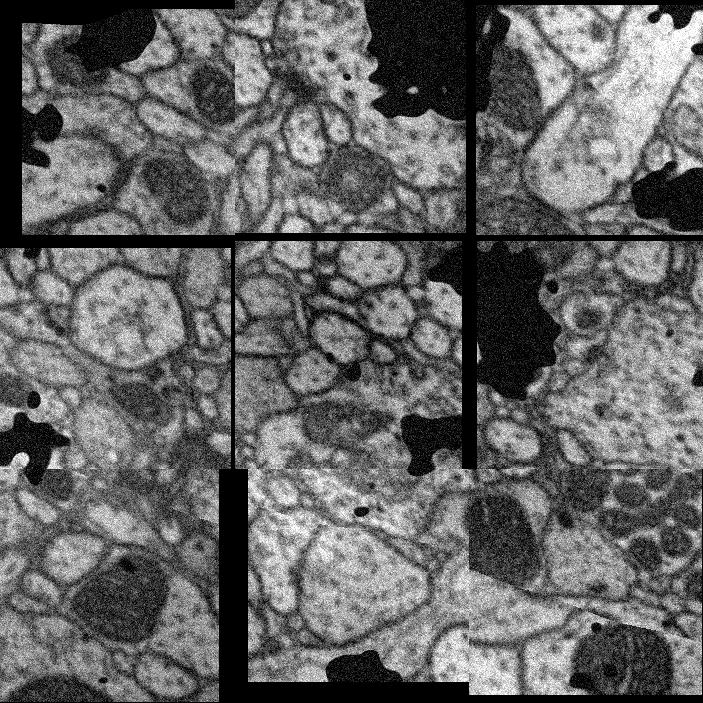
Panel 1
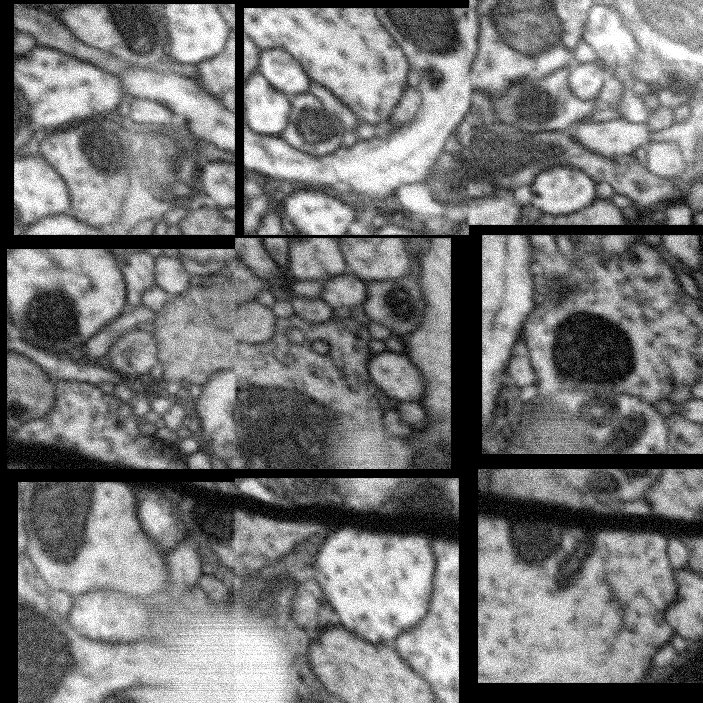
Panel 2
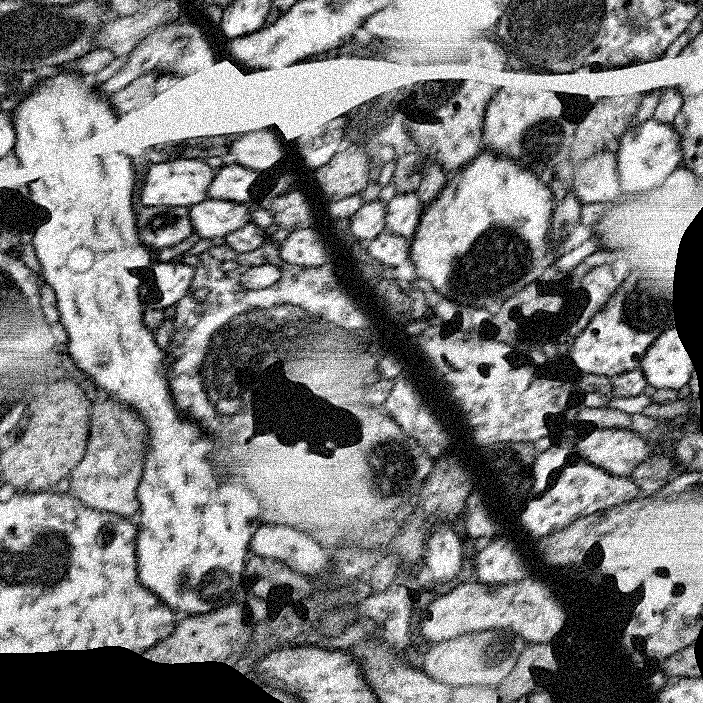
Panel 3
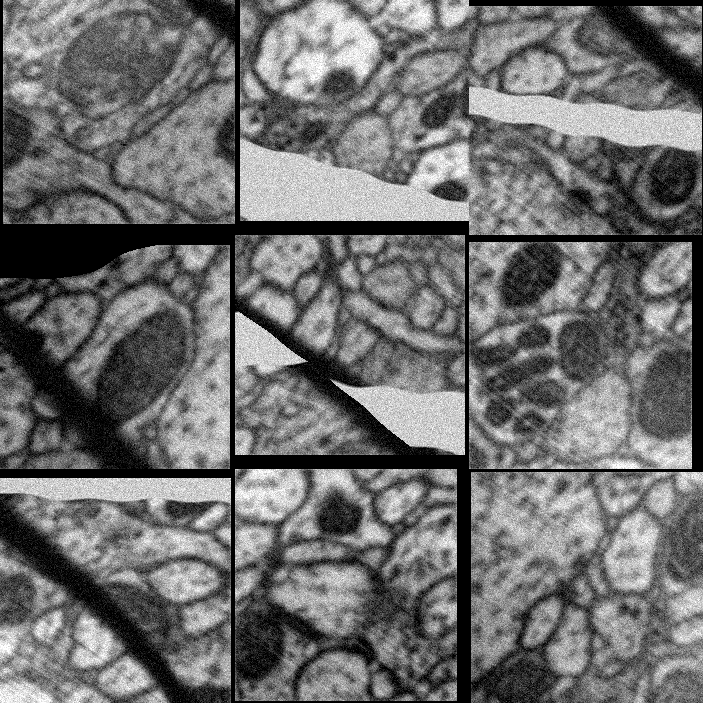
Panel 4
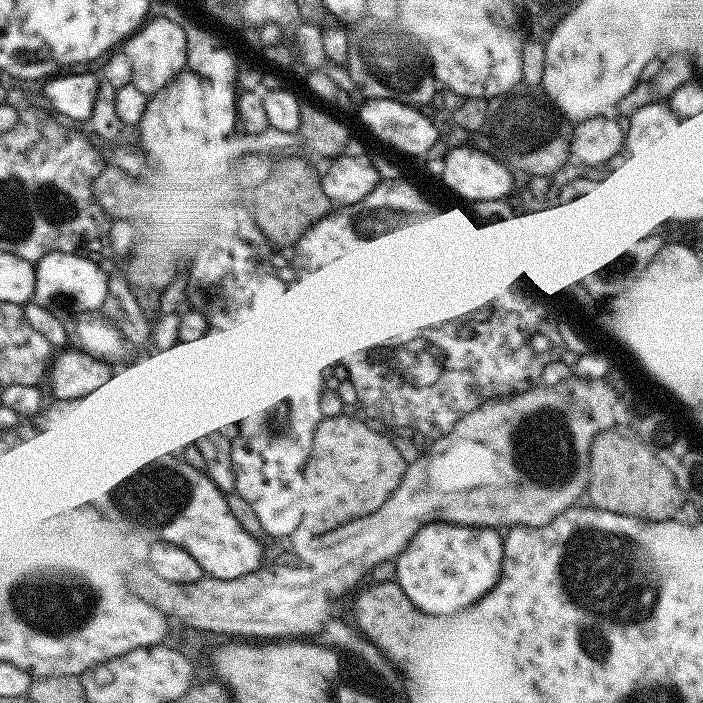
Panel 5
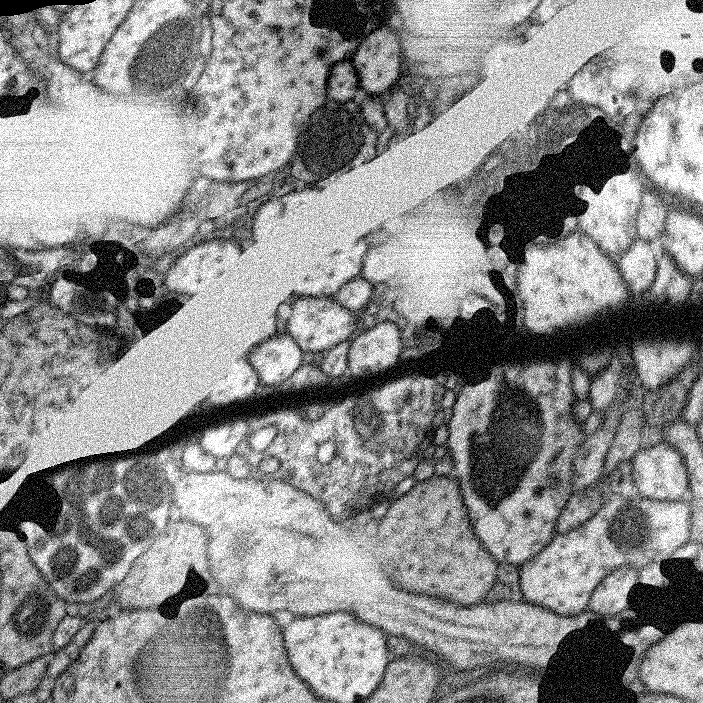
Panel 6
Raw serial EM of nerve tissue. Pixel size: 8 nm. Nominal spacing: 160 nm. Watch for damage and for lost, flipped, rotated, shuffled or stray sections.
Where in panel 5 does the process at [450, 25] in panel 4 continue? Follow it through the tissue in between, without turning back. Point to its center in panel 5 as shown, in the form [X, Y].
[76, 95]

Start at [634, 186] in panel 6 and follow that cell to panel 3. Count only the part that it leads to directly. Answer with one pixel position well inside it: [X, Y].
[532, 124]

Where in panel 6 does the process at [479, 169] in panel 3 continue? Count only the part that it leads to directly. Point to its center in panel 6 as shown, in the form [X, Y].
[571, 295]

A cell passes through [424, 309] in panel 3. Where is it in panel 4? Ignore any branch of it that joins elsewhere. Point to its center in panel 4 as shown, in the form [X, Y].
[251, 121]

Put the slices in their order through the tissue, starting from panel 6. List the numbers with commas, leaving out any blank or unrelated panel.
6, 5, 1, 4, 2, 3

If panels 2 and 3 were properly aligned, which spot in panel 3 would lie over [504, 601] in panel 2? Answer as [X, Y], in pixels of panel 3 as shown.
[87, 616]

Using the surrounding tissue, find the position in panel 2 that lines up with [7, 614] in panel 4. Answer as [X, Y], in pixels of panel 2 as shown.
[225, 517]

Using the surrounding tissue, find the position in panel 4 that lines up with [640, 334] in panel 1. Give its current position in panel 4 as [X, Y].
[534, 165]

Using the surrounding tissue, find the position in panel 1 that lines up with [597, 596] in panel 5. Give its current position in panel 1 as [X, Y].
[612, 689]

